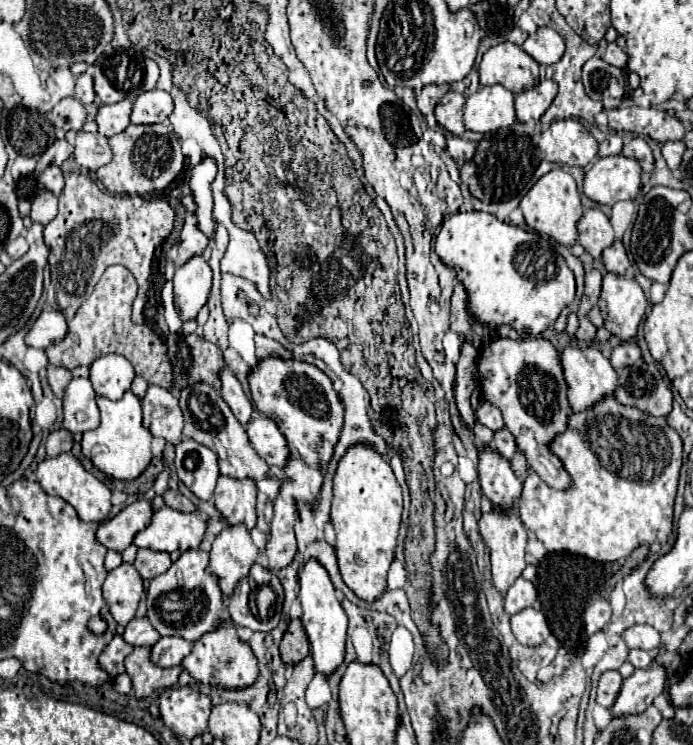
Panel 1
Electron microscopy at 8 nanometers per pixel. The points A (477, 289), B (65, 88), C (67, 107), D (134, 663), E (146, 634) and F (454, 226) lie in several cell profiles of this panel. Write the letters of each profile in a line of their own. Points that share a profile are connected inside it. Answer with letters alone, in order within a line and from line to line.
A F
B
C
D
E

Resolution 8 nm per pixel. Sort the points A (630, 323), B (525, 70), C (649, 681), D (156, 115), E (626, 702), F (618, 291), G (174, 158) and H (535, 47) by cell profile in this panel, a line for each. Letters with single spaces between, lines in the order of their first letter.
A F
B
C E
D
G
H

